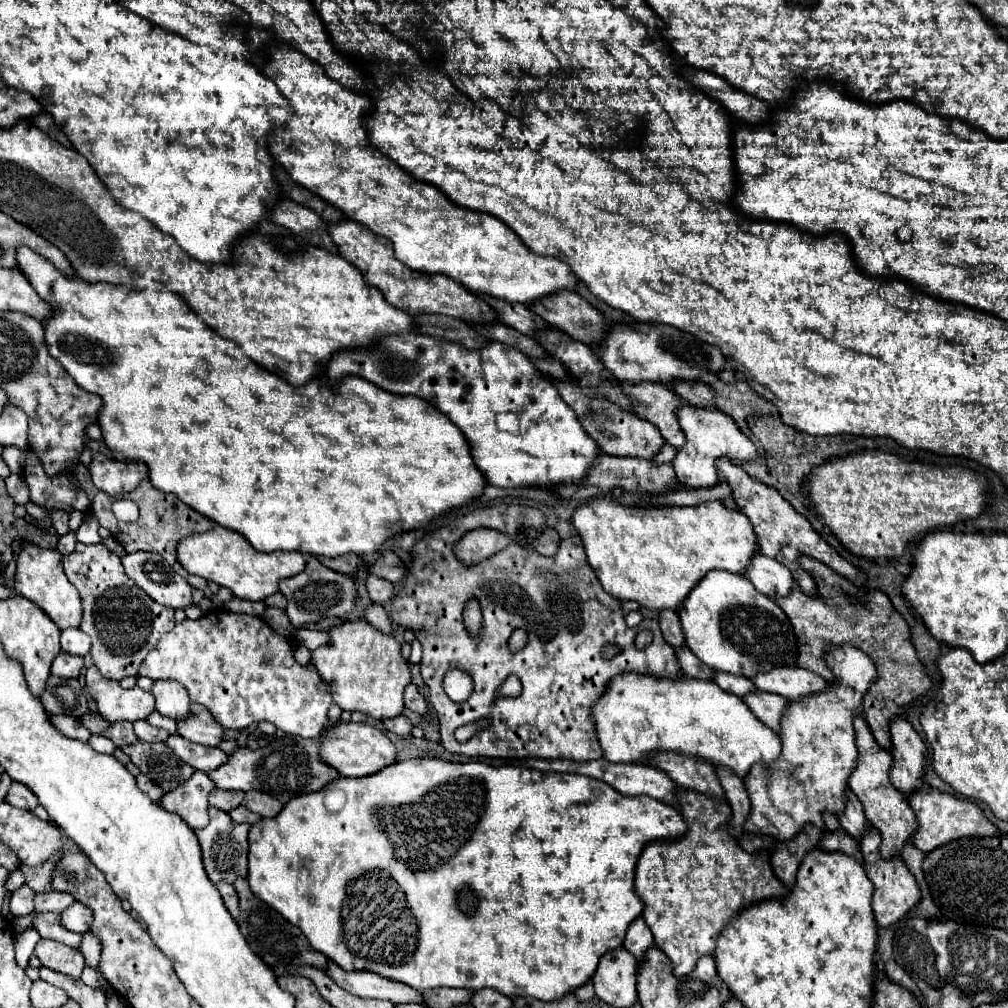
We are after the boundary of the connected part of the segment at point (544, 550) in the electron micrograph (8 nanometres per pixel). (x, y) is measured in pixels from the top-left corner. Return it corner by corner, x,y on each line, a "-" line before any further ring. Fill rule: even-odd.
546,527
540,537
536,539
536,551
540,555
546,555
546,557
554,557
554,553
558,553
558,545
560,545
560,537
558,533
552,529
552,527

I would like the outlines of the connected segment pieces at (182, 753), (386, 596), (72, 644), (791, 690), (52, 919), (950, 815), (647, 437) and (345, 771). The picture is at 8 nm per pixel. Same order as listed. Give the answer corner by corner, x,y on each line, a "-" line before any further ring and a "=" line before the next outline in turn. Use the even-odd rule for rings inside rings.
170,735
166,745
188,765
192,765
198,771
210,773
212,769
218,769
220,765
224,765
224,761
228,761
228,753
224,753
218,747
206,747
206,745
198,745
192,743
180,735
=
376,575
366,577
366,587
368,587
368,593
370,593
374,603
384,605
394,597
394,585
390,581
386,581
386,579
376,577
=
64,629
60,635
60,645
62,645
62,651
72,653
72,655
86,657
90,653
88,635
80,629
=
780,667
770,673
760,673
754,679
754,685
760,691
770,691
782,695
790,701
798,701
800,697
810,697
816,693
824,693
828,689
828,681
818,677
816,673
800,667
=
42,913
42,915
38,915
34,927
40,933
40,937
44,937
44,939
54,939
54,941
60,941
60,943
64,943
68,947
80,949
82,935
64,929
60,925
60,917
56,913
=
920,789
918,793
912,793
908,801
918,817
918,831
912,837
912,843
924,853
930,853
932,849
946,845
948,841
956,841
960,837
998,837
1000,835
1000,829
992,825
986,813
980,809
980,805
976,805
970,799
958,799
938,789
=
554,381
554,383
560,391
560,395
564,395
564,401
578,415
586,433
596,439
596,443
600,445
600,449
604,453
618,455
618,457
654,459
658,455
658,451
662,449
662,445
666,443
664,437
660,437
660,431
650,421
644,421
644,419
636,417
634,413
622,411
618,405
610,403
608,399
596,399
596,397
584,395
576,383
562,383
562,381
=
340,723
334,729
328,729
328,733
322,739
320,755
324,761
340,771
342,777
368,777
378,773
380,769
396,763
398,749
396,745
376,727
366,723

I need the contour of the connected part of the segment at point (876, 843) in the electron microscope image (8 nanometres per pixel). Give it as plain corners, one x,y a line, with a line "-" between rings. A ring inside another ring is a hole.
872,827
860,841
860,851
864,855
864,869
866,875
870,877
870,881
874,883
874,899
872,899
872,909
874,909
874,917
876,923
884,929
894,925
896,921
900,921
910,909
914,909
920,903
920,887
914,879
914,875
908,871
908,867
904,865
904,861
900,857
892,859
892,861
884,861
880,857
880,843
882,837
880,833

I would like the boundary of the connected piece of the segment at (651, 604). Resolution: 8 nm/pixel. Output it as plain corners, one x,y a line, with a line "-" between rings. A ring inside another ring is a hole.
594,499
574,511
572,525
582,537
588,563
594,567
604,591
612,593
612,597
618,597
620,601
636,601
650,611
678,611
688,593
708,571
724,569
730,573
746,573
752,557
760,553
760,545
756,545
756,531
752,529
748,517
744,517
740,511
726,509
720,501
710,501
696,507
640,509
608,499

